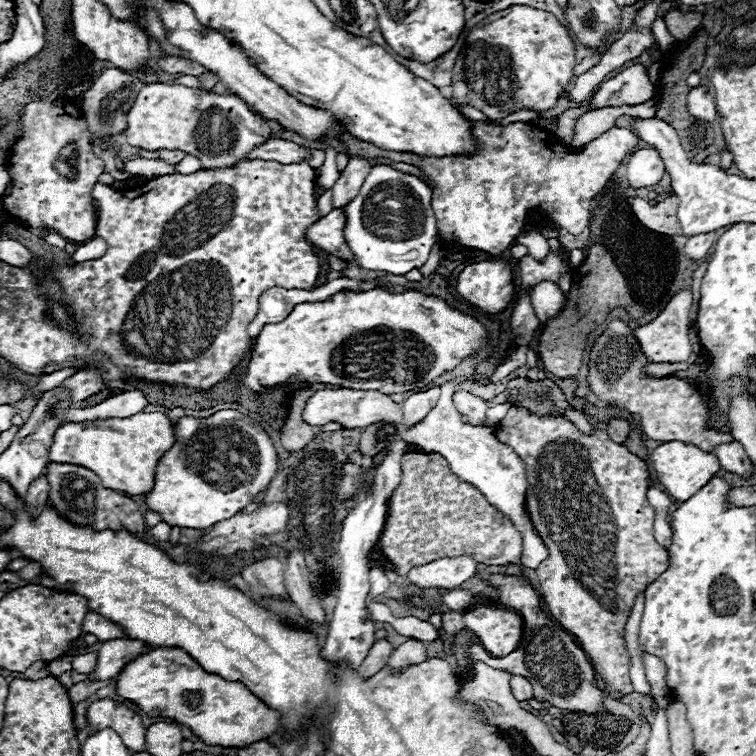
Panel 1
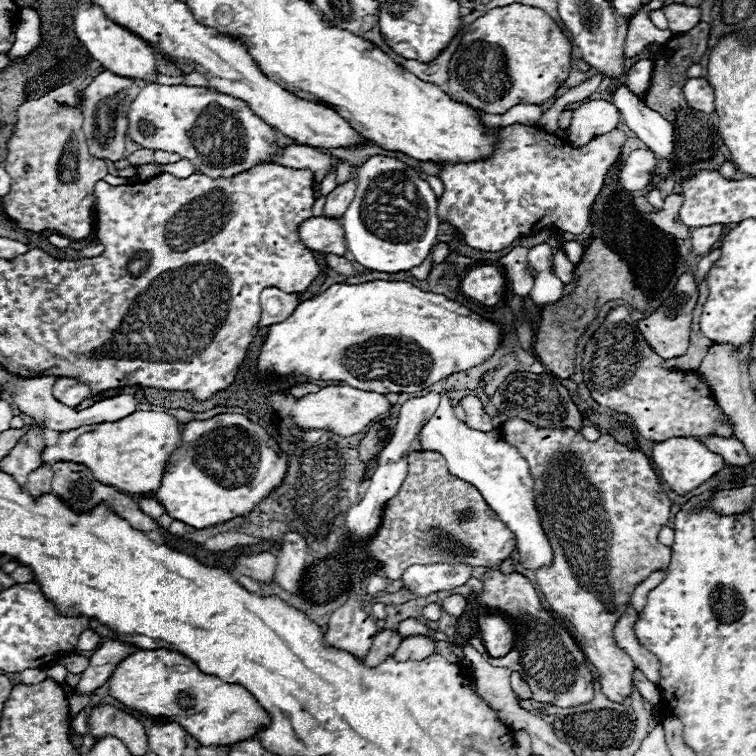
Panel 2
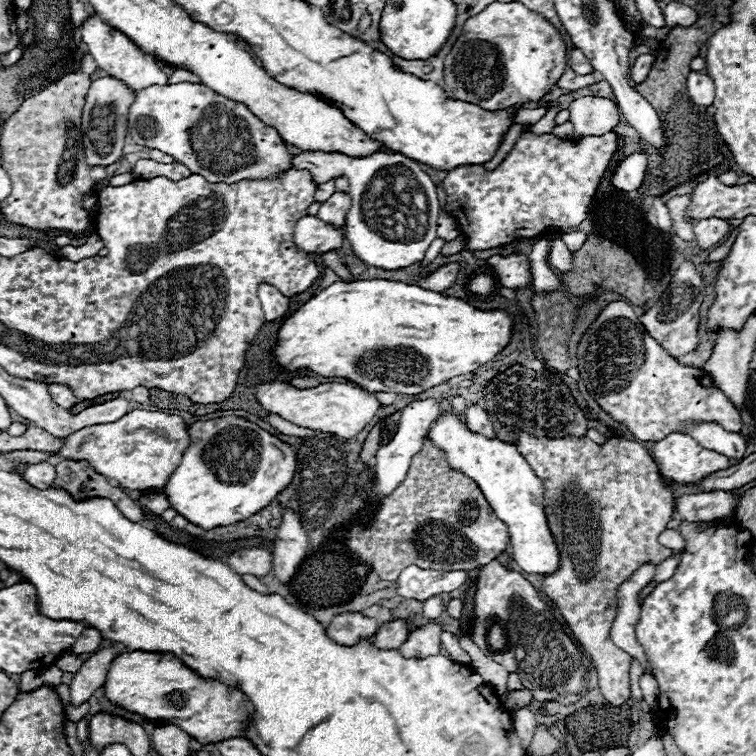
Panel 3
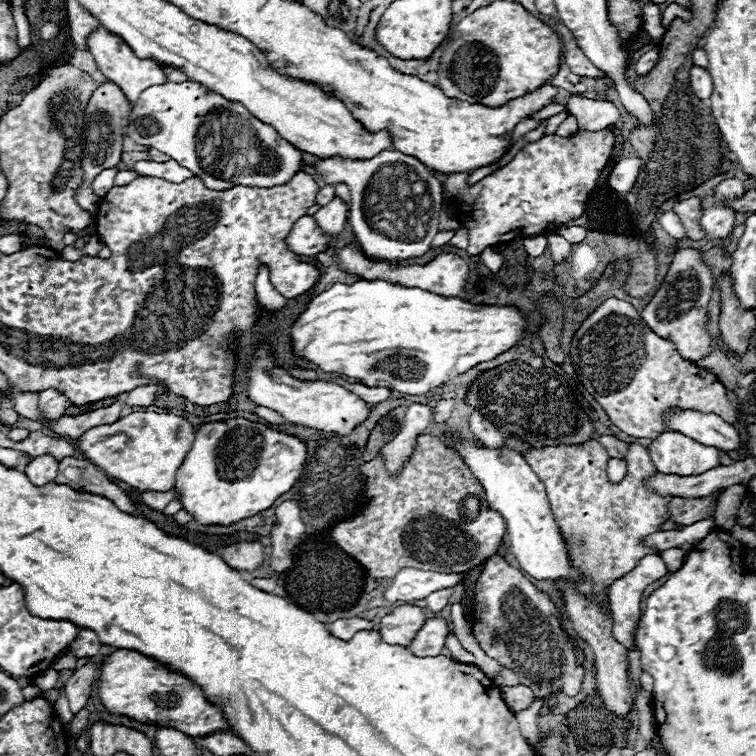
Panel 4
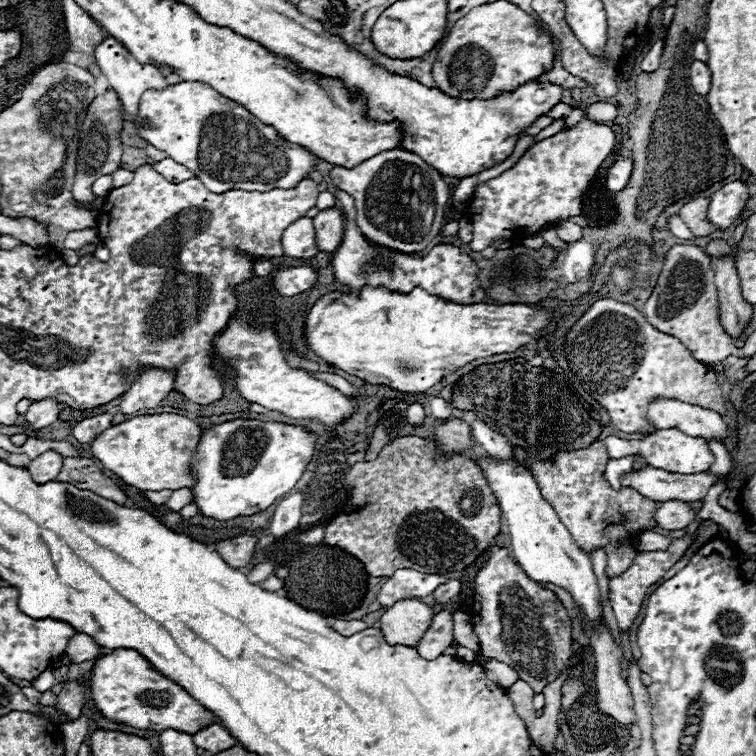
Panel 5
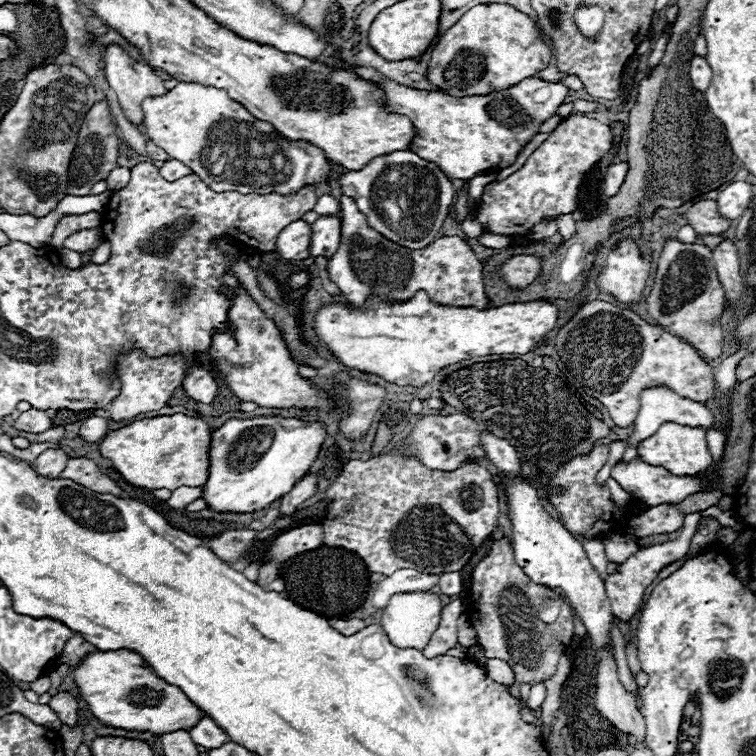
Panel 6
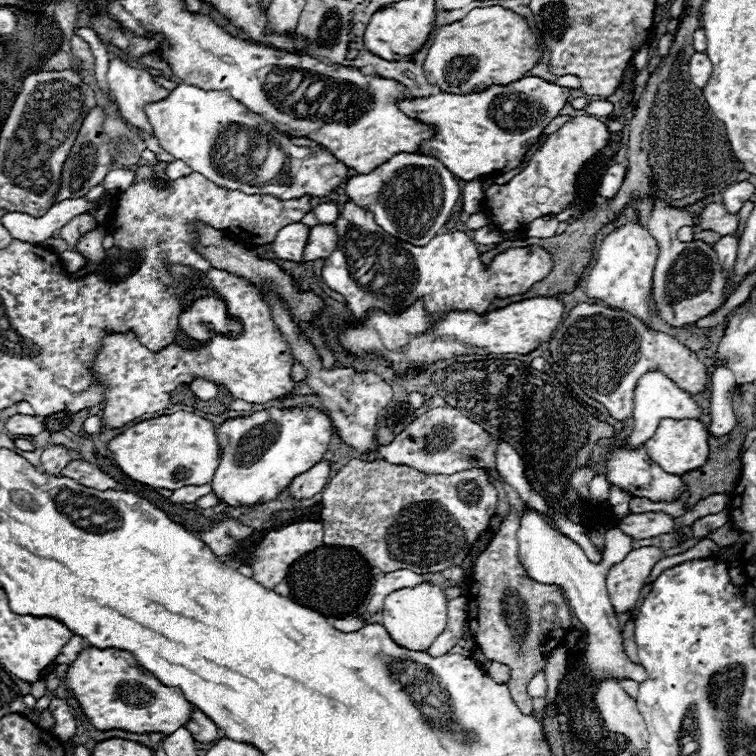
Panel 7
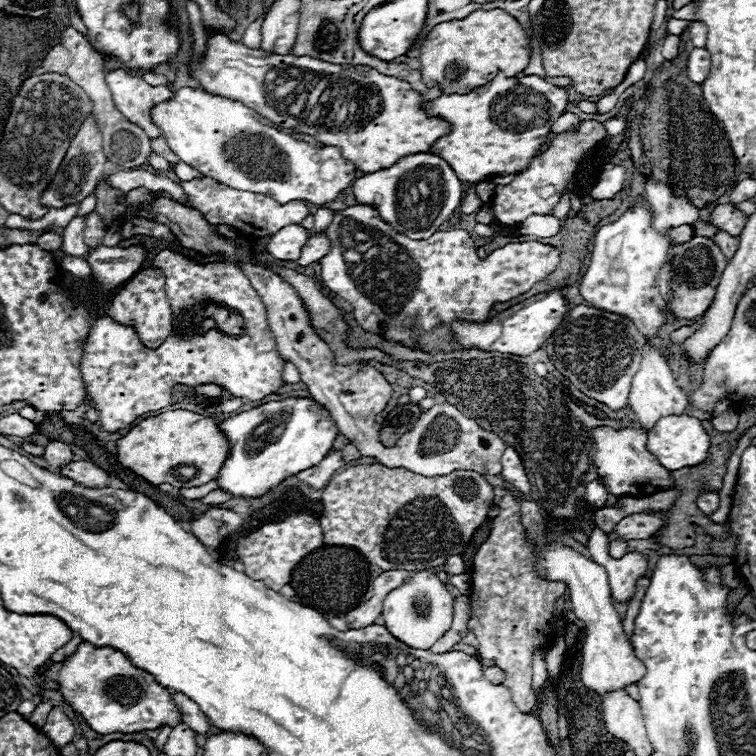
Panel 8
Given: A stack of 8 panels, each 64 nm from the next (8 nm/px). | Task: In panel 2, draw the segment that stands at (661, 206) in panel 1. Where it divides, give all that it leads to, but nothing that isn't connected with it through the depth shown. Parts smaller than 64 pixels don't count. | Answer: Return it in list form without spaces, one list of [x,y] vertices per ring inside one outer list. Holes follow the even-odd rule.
[[[672,194],[664,200],[664,208],[660,212],[652,212],[652,214],[642,214],[652,226],[664,230],[666,234],[672,234],[674,238],[690,238],[690,230],[686,226],[682,226],[680,218],[678,218],[678,210],[682,206],[682,196],[680,194]]]

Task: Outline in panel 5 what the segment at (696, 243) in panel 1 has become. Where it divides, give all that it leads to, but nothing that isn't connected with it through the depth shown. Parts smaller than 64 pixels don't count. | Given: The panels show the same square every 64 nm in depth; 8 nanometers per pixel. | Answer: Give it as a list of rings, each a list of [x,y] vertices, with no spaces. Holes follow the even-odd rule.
[[[734,180],[726,186],[722,186],[712,198],[708,206],[708,222],[716,226],[716,230],[724,232],[728,230],[744,210],[746,202],[750,198],[750,190],[744,182]]]

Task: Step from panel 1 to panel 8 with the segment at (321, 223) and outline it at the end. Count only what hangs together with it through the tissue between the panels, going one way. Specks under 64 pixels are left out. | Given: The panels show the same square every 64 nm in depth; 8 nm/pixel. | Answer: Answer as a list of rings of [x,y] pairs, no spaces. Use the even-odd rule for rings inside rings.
[[[290,224],[278,230],[278,234],[272,236],[268,244],[268,252],[278,260],[292,260],[296,262],[300,258],[300,252],[308,240],[310,232],[302,228],[300,224]]]

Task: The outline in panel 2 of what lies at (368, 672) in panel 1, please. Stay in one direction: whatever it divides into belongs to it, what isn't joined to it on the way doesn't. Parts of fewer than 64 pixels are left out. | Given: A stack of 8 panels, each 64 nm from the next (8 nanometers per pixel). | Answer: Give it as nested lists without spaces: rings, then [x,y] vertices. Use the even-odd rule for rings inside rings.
[[[384,630],[384,632],[376,634],[376,638],[374,638],[372,646],[370,646],[370,652],[368,652],[364,664],[368,668],[374,668],[374,666],[382,664],[388,656],[392,656],[396,652],[398,644],[400,644],[400,634],[396,630]]]

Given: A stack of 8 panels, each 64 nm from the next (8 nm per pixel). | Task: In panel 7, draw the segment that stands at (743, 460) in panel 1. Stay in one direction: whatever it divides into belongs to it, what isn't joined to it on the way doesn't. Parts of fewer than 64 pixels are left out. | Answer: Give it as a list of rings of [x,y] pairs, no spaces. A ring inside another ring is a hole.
[[[654,372],[654,374],[646,374],[640,378],[636,392],[634,392],[634,430],[628,436],[626,444],[630,448],[640,448],[648,438],[654,436],[660,420],[664,418],[672,418],[672,420],[700,420],[702,418],[702,408],[698,406],[698,402],[682,392],[674,382],[670,382],[664,374]]]

